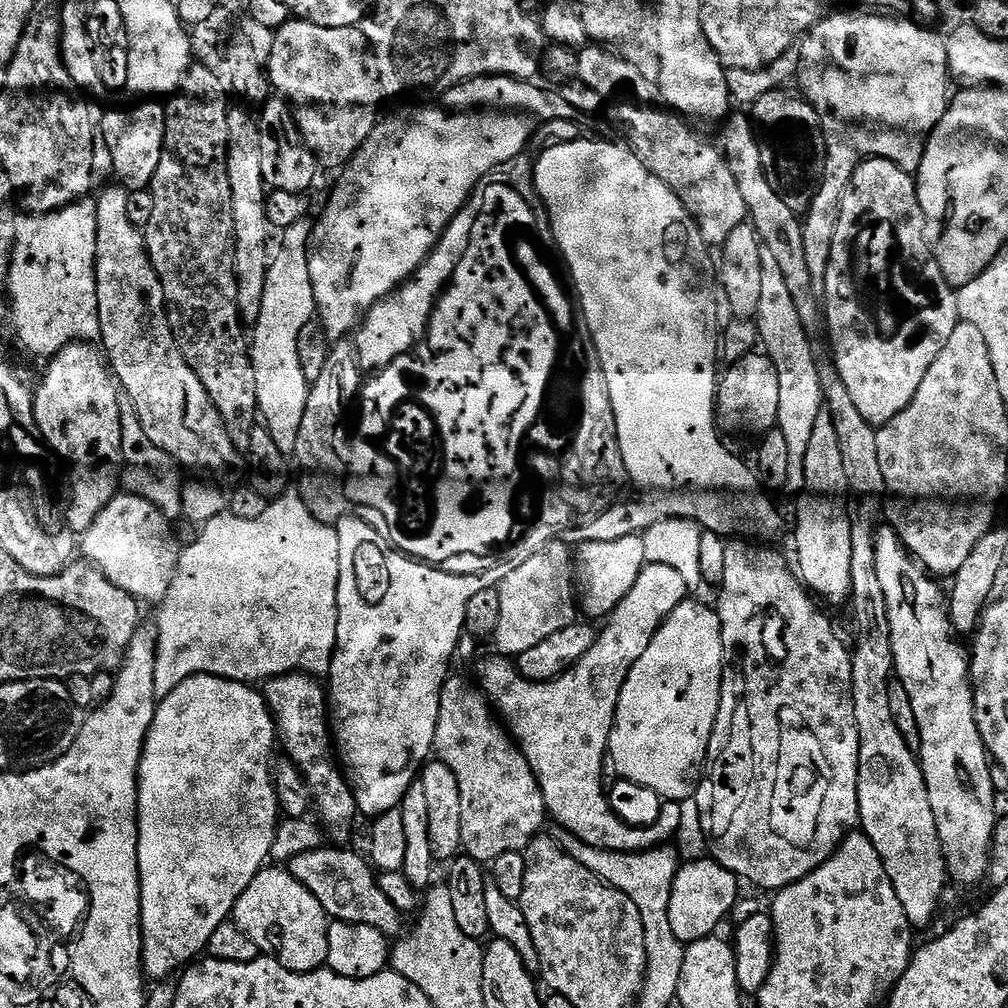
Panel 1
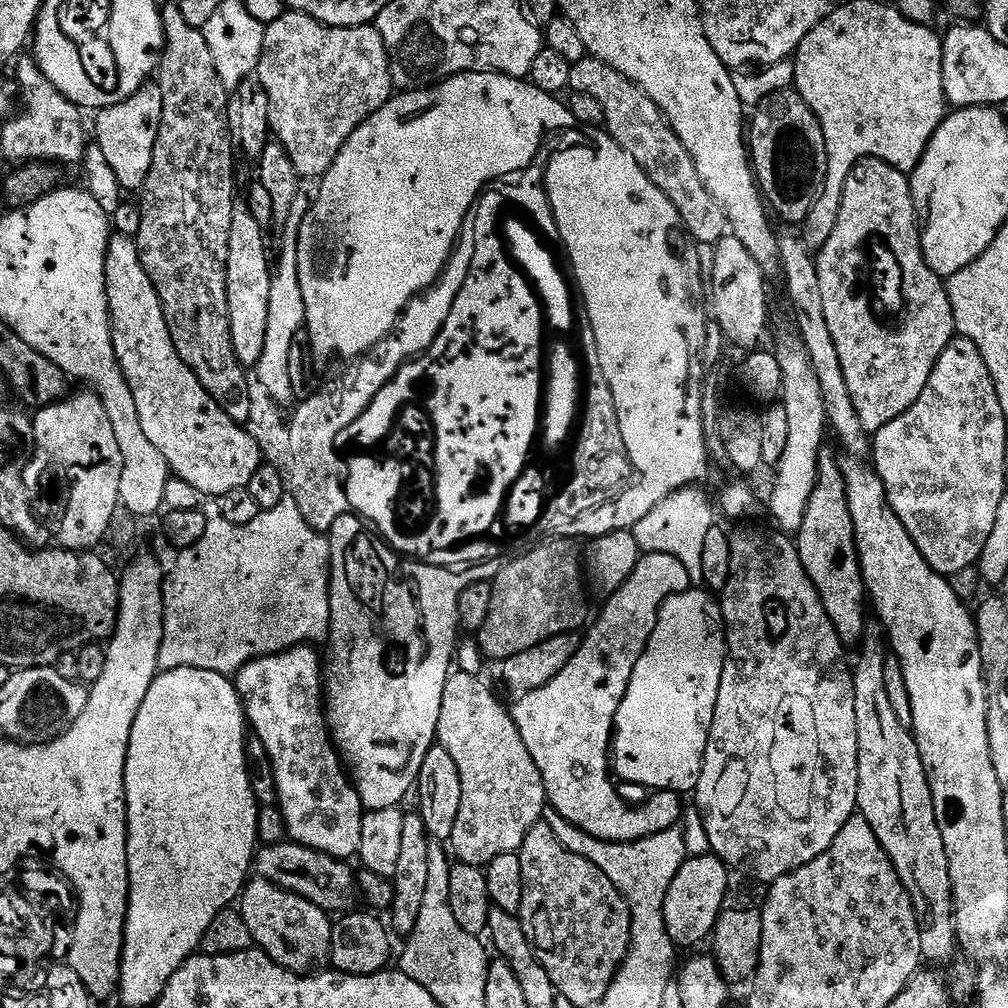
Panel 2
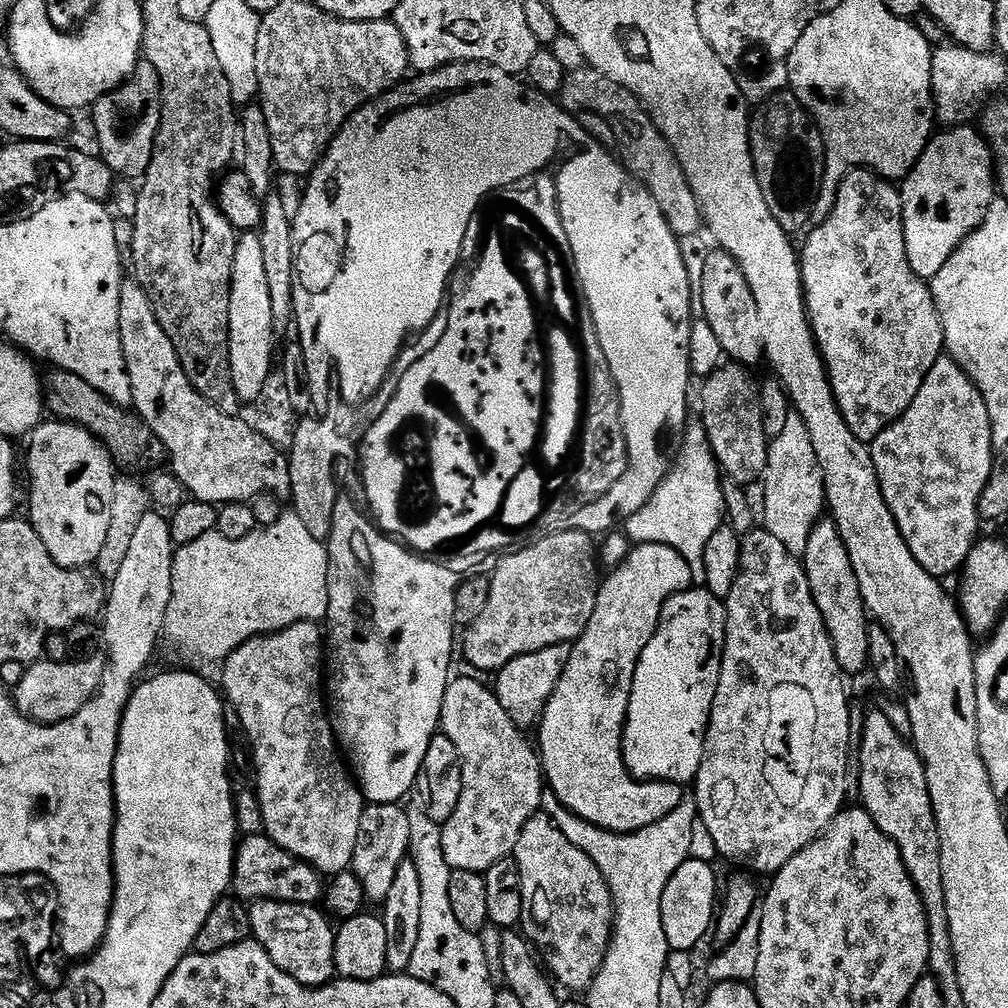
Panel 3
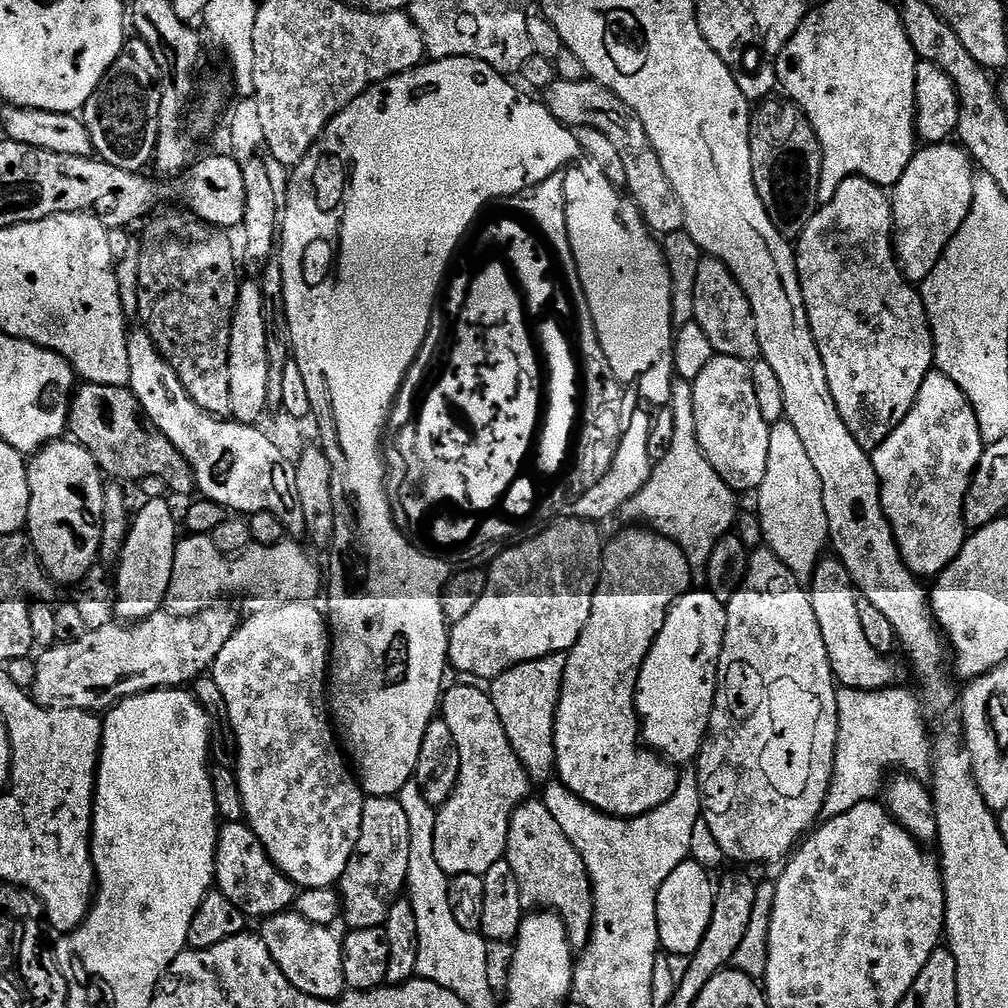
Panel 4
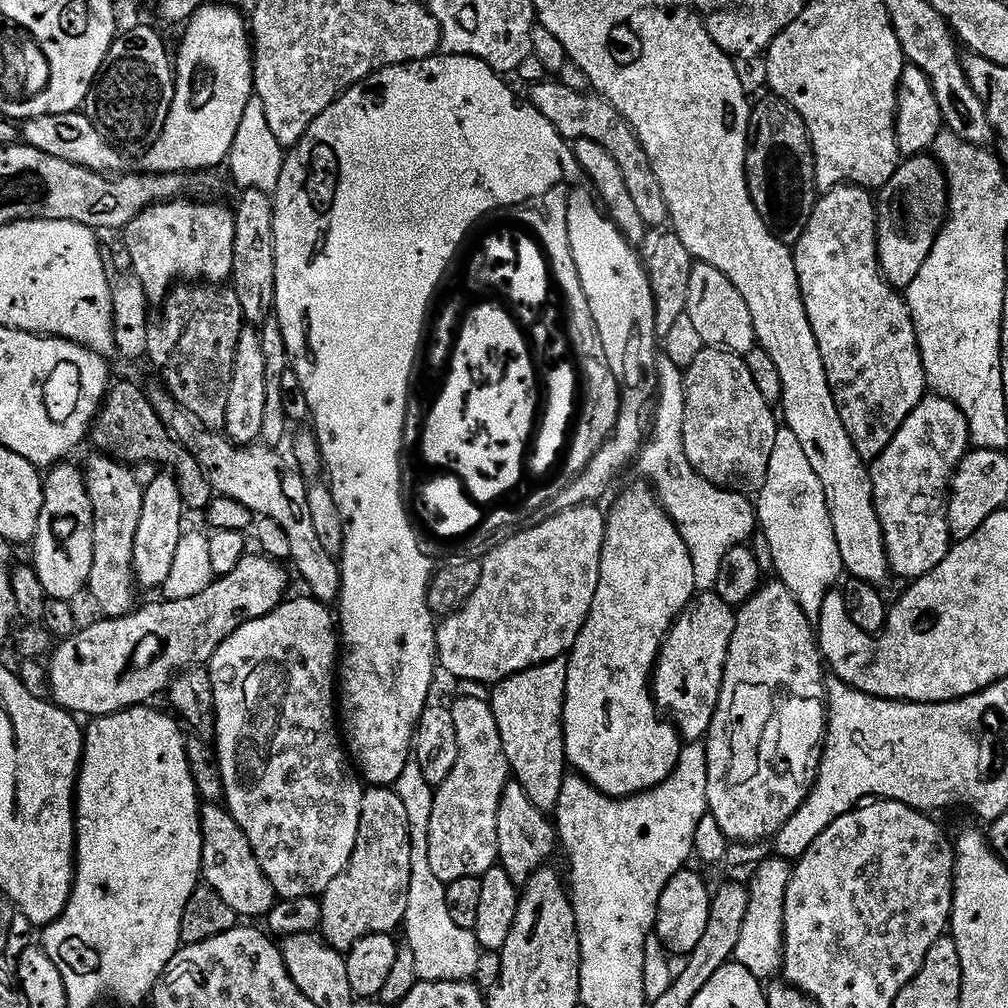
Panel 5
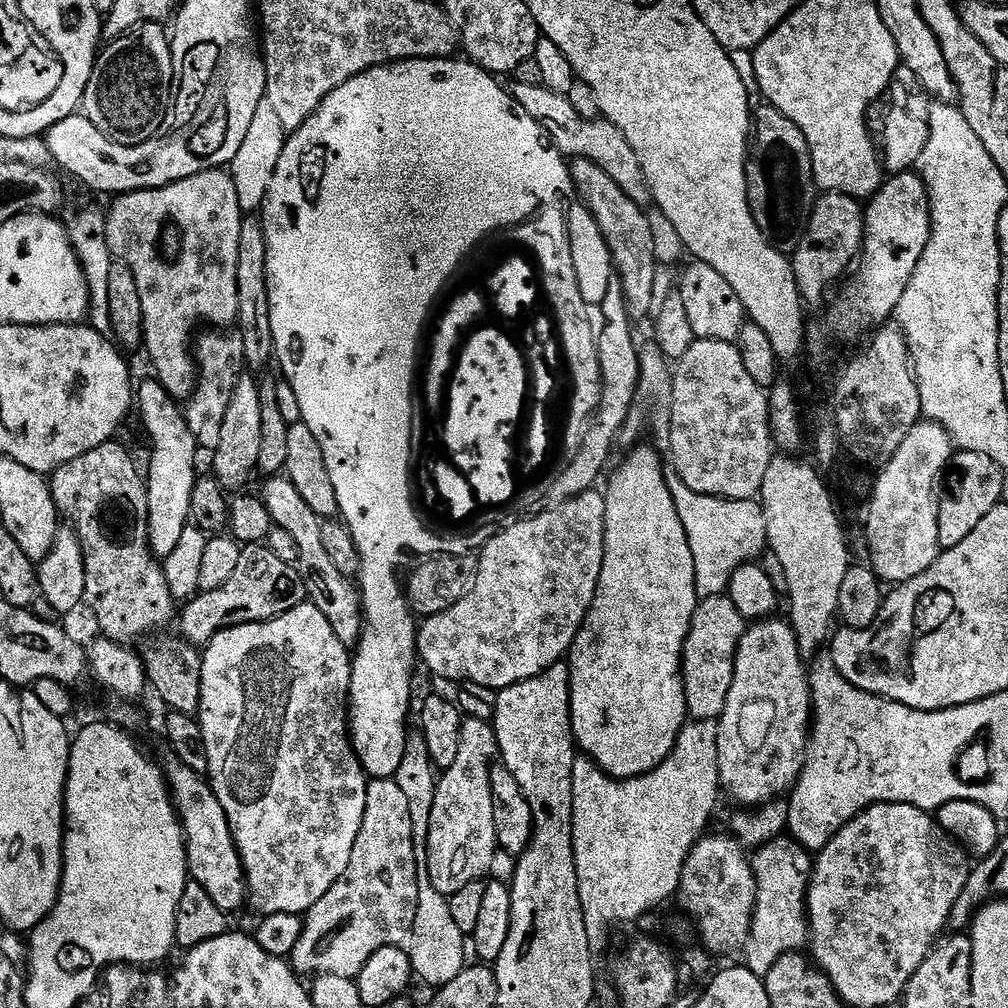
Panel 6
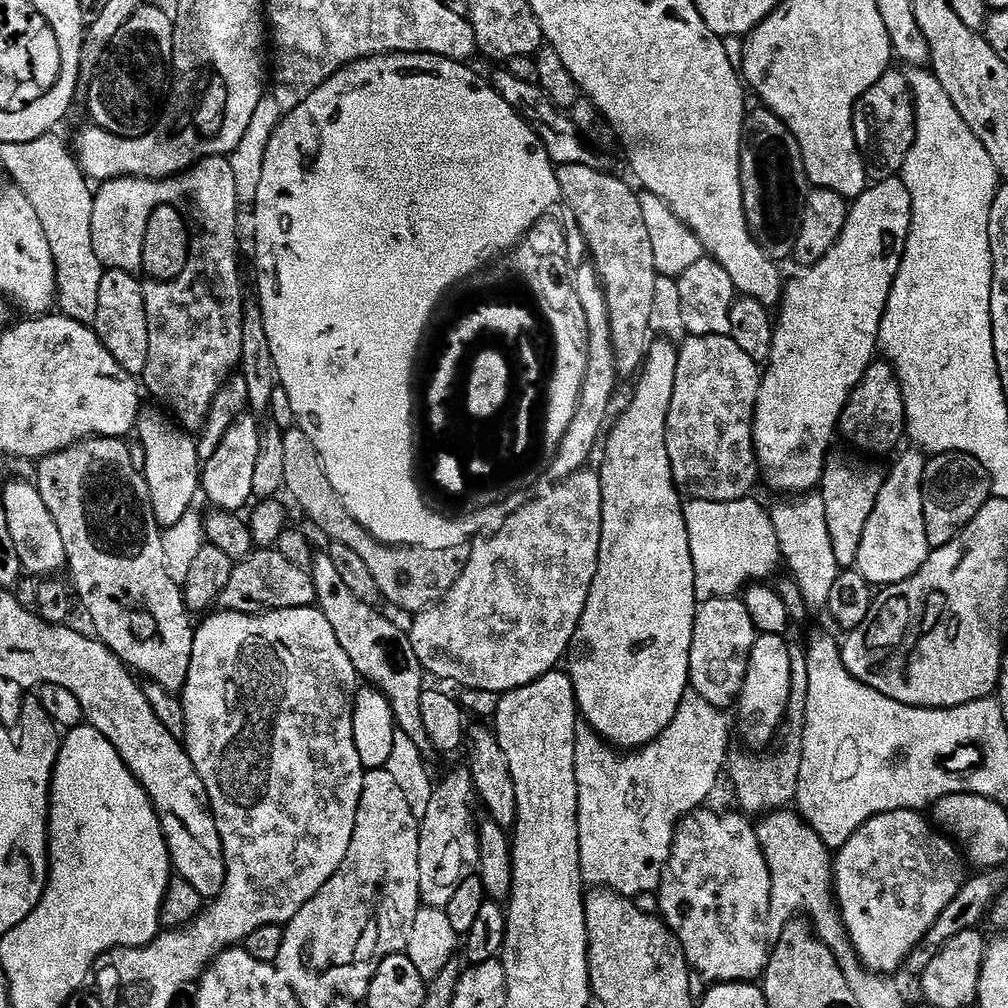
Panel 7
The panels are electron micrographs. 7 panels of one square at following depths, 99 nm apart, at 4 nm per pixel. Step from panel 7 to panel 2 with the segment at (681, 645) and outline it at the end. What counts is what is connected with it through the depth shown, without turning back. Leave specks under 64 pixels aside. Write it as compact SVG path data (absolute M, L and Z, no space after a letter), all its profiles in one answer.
M653 552L641 555L638 566L634 566L634 574L630 574L630 578L626 578L620 589L603 601L604 609L601 610L596 625L583 633L580 649L574 654L574 658L570 658L570 662L545 688L523 693L519 697L520 704L511 705L510 711L518 726L518 734L522 734L522 742L526 742L530 758L534 758L538 774L542 774L547 803L558 814L562 814L566 822L578 826L586 834L599 840L609 840L612 844L629 844L635 840L650 838L654 834L662 834L662 830L670 830L681 823L685 805L680 804L682 796L679 792L656 792L649 795L652 797L637 808L631 808L616 793L616 788L612 785L614 776L610 771L610 749L622 698L630 686L634 666L638 666L638 658L646 650L658 622L660 608L674 594L687 592L692 587L690 574L686 574L686 566L682 566L678 558Z

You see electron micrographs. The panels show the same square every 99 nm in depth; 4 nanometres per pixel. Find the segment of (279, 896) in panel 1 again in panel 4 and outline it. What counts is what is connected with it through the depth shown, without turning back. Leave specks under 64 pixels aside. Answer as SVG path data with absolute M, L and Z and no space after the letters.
M292 910L267 917L261 924L264 925L258 929L258 935L266 942L270 958L274 958L278 970L282 970L288 981L298 990L302 990L302 994L330 1001L338 1000L345 995L342 940L339 935L335 936L335 931L331 927L314 925Z

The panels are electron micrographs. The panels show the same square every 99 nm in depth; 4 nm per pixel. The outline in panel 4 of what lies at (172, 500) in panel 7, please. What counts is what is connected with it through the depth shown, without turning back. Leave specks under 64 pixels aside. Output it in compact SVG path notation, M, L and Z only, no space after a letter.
M164 498L145 499L141 503L140 513L131 517L128 537L118 561L120 569L114 575L114 588L118 593L114 600L114 611L121 621L139 622L164 608L178 543L176 516L167 502Z

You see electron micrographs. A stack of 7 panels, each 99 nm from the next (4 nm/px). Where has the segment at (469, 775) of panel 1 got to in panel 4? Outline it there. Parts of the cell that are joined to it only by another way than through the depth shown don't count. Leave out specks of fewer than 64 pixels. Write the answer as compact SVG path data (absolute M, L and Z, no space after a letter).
M464 683L468 684L456 684L453 688L451 685L442 696L442 718L454 733L454 742L458 742L460 759L458 782L448 801L439 805L434 826L434 858L438 858L438 866L442 866L442 870L450 878L462 874L483 876L486 860L480 857L480 851L484 844L493 848L490 854L492 860L505 859L504 841L510 830L512 812L530 796L528 775L518 754L514 754L514 746L510 746L510 738L506 738L506 730L502 730L502 718L498 718L498 710L494 710L491 695L485 689L483 692L482 689L475 688L480 687L475 683Z

